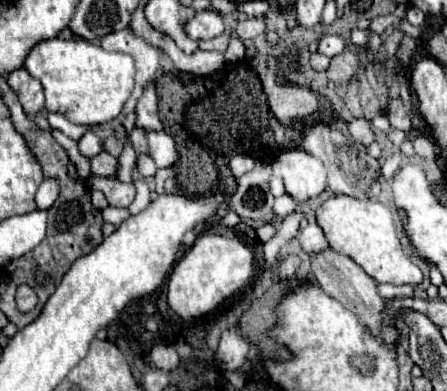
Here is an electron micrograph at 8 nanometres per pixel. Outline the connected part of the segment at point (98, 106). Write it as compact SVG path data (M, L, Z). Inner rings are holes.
M83 38L43 40L25 60L25 70L41 80L45 90L45 108L63 114L75 124L95 126L115 120L135 86L135 62L129 54L107 52Z

